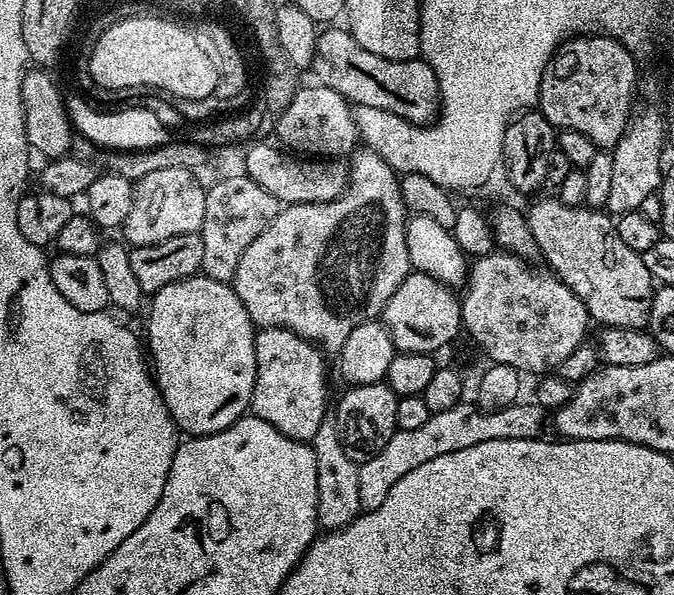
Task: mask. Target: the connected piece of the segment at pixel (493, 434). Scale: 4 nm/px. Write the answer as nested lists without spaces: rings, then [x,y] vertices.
[[[520,400],[511,404],[510,407],[494,412],[478,409],[470,402],[461,402],[450,410],[433,413],[430,420],[420,429],[406,431],[397,429],[386,446],[374,458],[368,459],[366,463],[360,465],[360,505],[365,511],[382,506],[386,494],[403,475],[442,454],[465,449],[466,446],[477,445],[478,442],[509,440],[510,438],[535,439],[541,435],[540,430],[544,416],[546,416],[545,409],[530,400],[529,402]]]

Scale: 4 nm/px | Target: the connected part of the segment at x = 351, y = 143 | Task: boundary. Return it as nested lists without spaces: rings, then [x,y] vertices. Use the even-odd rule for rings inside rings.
[[[327,86],[315,87],[297,87],[290,106],[279,113],[276,132],[281,142],[296,152],[313,152],[319,158],[343,157],[343,152],[351,153],[358,144],[353,105],[342,94],[338,94],[338,90]]]

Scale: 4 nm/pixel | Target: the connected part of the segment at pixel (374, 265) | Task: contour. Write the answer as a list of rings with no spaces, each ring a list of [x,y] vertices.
[[[368,146],[361,147],[352,158],[348,186],[341,196],[321,204],[281,207],[274,222],[250,242],[246,254],[242,254],[236,277],[230,282],[257,329],[285,328],[322,346],[328,354],[339,353],[354,326],[377,319],[383,313],[390,294],[402,286],[410,271],[406,209],[398,173]]]

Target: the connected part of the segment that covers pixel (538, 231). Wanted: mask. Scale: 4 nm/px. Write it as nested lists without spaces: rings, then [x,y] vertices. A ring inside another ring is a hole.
[[[555,195],[544,196],[541,200],[536,200],[533,202],[529,208],[526,208],[526,215],[528,217],[528,225],[530,230],[534,234],[536,239],[536,246],[539,255],[542,257],[544,255],[544,260],[549,269],[554,273],[554,275],[560,279],[566,287],[574,292],[585,304],[585,308],[588,311],[589,317],[593,321],[596,320],[598,323],[602,324],[600,326],[607,326],[609,328],[644,328],[648,322],[648,315],[652,313],[652,293],[654,291],[654,279],[653,276],[646,268],[646,264],[643,261],[641,253],[630,250],[630,246],[626,246],[626,242],[622,242],[622,238],[618,238],[618,230],[616,229],[613,217],[609,215],[607,211],[597,210],[587,206],[581,206],[575,208],[574,206],[566,206],[561,202]]]

